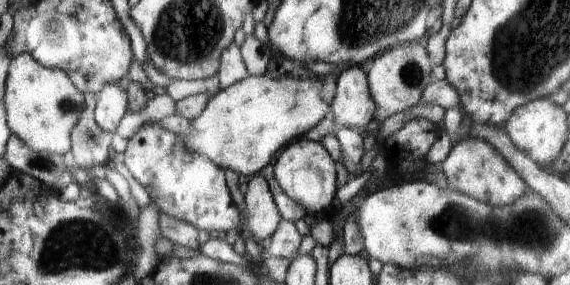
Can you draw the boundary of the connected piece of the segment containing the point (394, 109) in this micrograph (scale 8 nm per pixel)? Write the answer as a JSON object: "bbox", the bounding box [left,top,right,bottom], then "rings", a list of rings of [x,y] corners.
{"bbox":[367,42,433,131],"rings":[[[417,42],[397,46],[374,58],[367,74],[367,81],[376,107],[375,118],[380,123],[375,131],[379,131],[387,118],[412,108],[422,100],[425,88],[433,79],[432,68],[427,49]]]}

